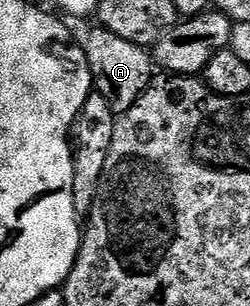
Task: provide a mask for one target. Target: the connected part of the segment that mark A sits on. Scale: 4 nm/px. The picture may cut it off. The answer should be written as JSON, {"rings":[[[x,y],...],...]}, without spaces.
{"rings":[[[96,26],[94,30],[89,32],[87,40],[82,40],[81,43],[89,61],[91,81],[94,90],[99,91],[105,101],[109,101],[116,116],[121,116],[137,102],[141,93],[145,93],[145,89],[150,85],[153,78],[153,59],[148,48],[133,45],[133,41],[125,41],[125,37],[117,37],[117,33],[109,33],[104,27]]]}

